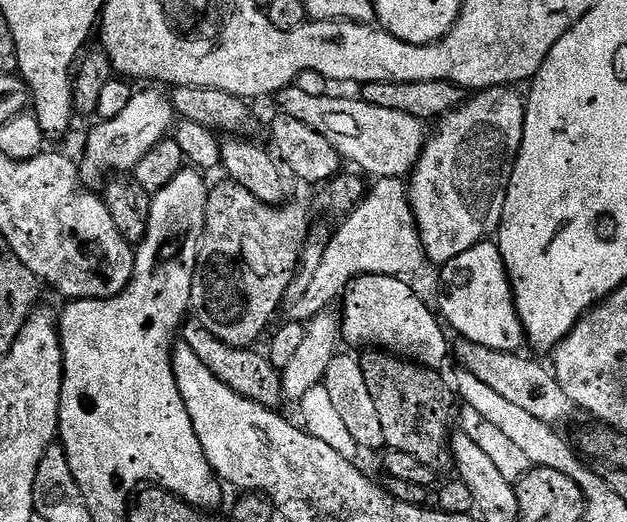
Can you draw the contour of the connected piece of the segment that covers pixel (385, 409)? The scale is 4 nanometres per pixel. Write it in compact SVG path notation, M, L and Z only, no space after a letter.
M383 350L361 351L358 359L362 366L362 374L366 377L366 386L370 389L370 398L374 398L374 406L378 409L385 445L391 450L402 450L402 454L418 458L418 462L422 462L427 468L439 470L449 467L452 464L450 441L454 431L454 412L452 416L454 392L449 381L447 384L435 368L424 368L421 364Z

